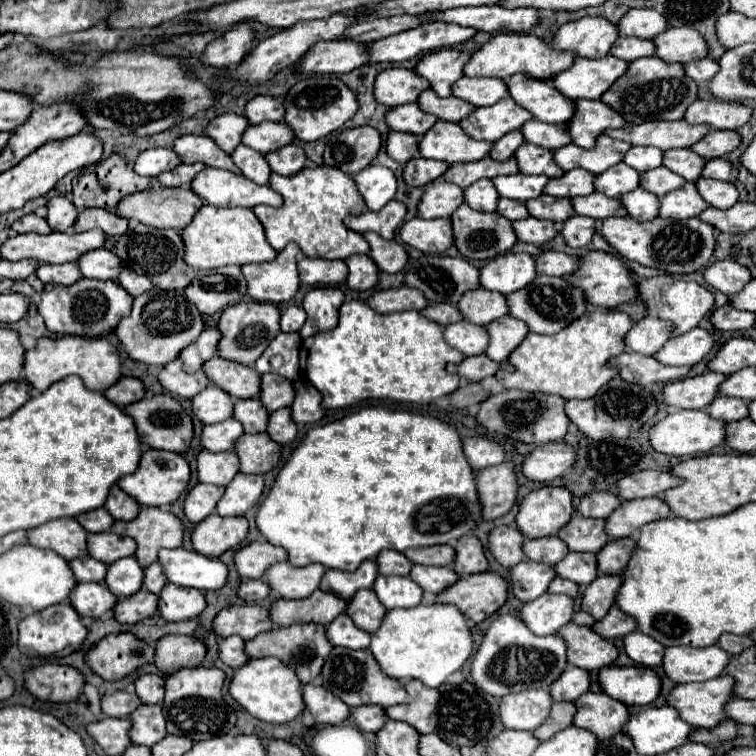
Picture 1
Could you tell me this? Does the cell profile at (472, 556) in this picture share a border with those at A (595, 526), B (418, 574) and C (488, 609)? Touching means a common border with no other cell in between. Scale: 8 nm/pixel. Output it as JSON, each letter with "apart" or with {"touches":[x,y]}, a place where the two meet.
{"A":"apart","B":{"touches":[454,571]},"C":{"touches":[473,574]}}

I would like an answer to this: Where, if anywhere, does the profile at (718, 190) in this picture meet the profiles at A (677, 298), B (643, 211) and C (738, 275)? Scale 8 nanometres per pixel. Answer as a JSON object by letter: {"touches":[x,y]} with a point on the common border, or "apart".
{"A":"apart","B":"apart","C":"apart"}

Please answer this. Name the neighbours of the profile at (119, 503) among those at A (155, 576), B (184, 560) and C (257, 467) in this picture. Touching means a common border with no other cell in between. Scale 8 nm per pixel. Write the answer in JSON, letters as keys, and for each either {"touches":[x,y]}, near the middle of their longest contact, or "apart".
{"A":"apart","B":"apart","C":"apart"}

